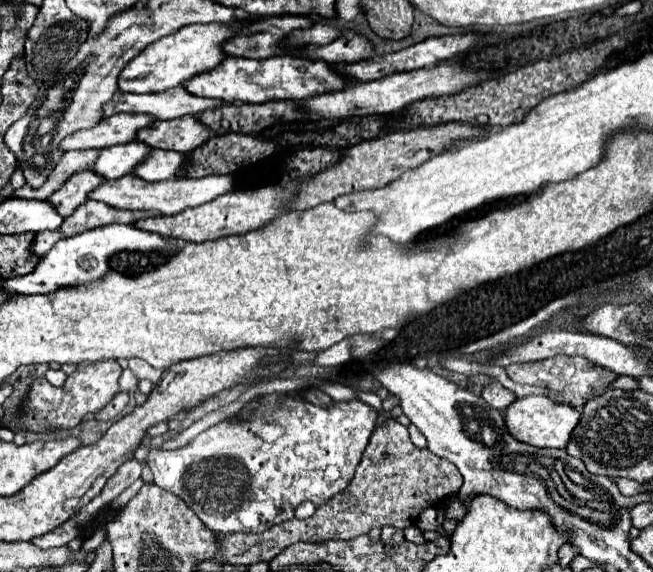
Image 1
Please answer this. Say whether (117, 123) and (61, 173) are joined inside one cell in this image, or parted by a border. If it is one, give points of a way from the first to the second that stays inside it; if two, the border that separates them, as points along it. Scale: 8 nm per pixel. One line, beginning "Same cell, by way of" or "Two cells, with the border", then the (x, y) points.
Two cells, with the border (63, 152), (87, 149), (100, 150)

